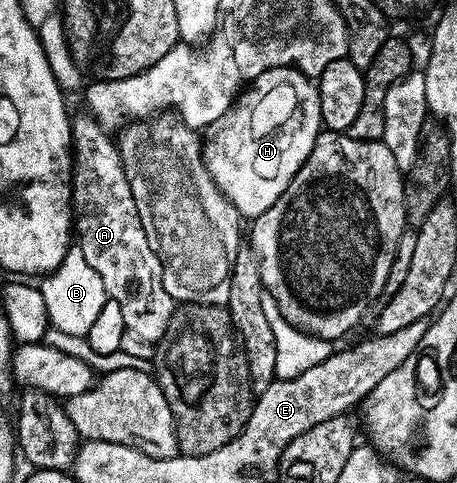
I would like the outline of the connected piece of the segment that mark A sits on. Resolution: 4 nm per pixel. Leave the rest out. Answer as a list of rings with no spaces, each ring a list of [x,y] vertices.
[[[83,114],[72,119],[72,209],[78,246],[94,273],[102,277],[109,299],[118,301],[125,332],[152,345],[166,333],[174,310],[174,301],[164,288],[164,267],[138,217],[117,140],[108,136],[93,115]]]

